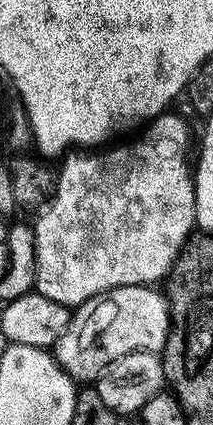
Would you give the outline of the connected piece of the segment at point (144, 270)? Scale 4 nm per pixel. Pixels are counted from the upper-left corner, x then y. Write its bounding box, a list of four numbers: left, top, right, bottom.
[32,113,196,308]

